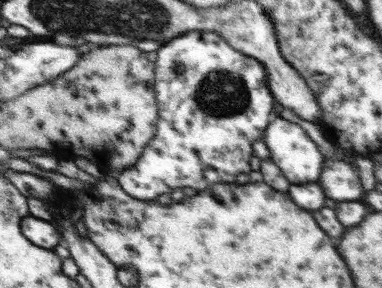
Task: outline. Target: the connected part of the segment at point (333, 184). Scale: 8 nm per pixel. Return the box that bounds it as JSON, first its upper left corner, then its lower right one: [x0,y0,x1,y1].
[319,160,363,202]

